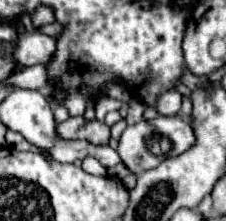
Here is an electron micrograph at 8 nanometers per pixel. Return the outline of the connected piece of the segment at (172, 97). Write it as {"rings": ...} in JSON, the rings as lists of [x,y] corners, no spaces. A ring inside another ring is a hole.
{"rings":[[[178,91],[164,93],[156,103],[156,111],[160,115],[178,115],[180,107],[182,107],[182,95]]]}

